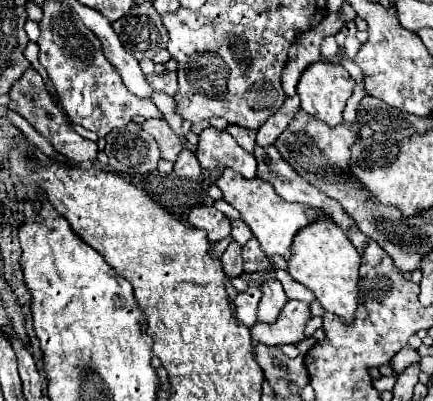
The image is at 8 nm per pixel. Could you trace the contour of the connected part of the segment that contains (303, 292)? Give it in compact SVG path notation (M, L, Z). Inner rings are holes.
M277 269L276 278L282 283L289 300L299 300L310 304L316 300L314 294L305 286L293 280L286 270ZM279 274L283 274L279 278Z

